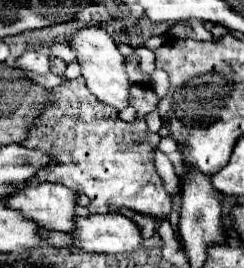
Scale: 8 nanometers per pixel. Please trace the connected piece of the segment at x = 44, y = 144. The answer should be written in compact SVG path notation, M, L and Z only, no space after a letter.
M83 78L65 80L61 86L53 88L51 92L55 96L51 106L33 124L33 128L29 130L29 138L23 142L23 146L27 146L27 148L39 148L43 152L49 150L53 154L53 162L45 170L39 170L37 178L41 182L59 182L59 184L65 184L73 192L87 194L91 198L89 210L93 214L109 214L113 208L127 208L131 212L147 214L157 220L167 218L173 208L171 194L165 190L161 176L157 174L153 162L149 160L149 152L151 152L151 148L155 148L159 144L161 136L149 132L149 128L145 124L145 114L157 108L157 102L159 102L157 94L149 86L133 84L131 102L137 108L137 120L133 124L127 124L119 118L117 110L113 110L111 106L93 98L93 94L87 90Z

